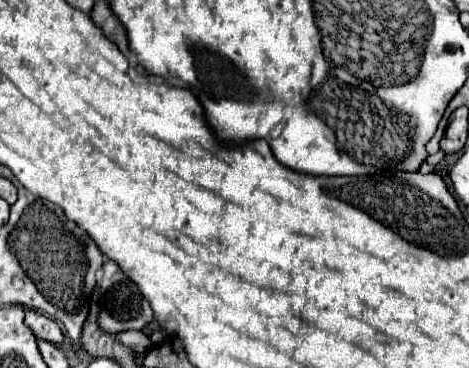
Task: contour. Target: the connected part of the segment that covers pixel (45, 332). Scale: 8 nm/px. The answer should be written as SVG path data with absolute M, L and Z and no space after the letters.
M26 309L26 325L32 329L32 333L38 339L46 339L46 341L50 341L54 345L64 343L64 335L62 335L58 323L54 323L54 319L50 319L50 317L42 315L42 313Z

